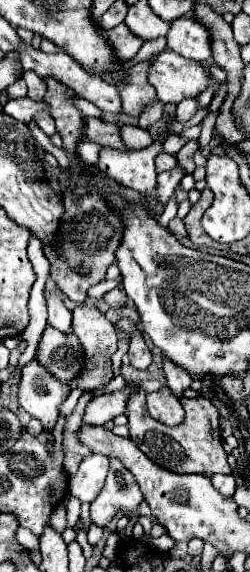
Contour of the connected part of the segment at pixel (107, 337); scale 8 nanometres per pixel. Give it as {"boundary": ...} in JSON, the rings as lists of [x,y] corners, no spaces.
{"boundary":[[[78,305],[74,309],[72,333],[78,337],[80,345],[84,349],[84,365],[82,365],[82,371],[72,381],[68,381],[70,389],[98,391],[98,389],[106,387],[112,381],[112,377],[114,377],[114,373],[112,373],[112,359],[110,359],[110,355],[114,355],[114,351],[116,351],[116,329],[114,329],[114,325],[96,307]]]}

